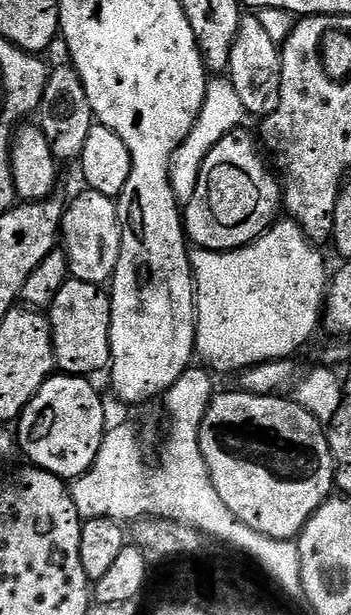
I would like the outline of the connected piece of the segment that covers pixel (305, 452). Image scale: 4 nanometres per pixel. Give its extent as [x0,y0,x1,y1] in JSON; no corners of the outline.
[199,393,335,540]

